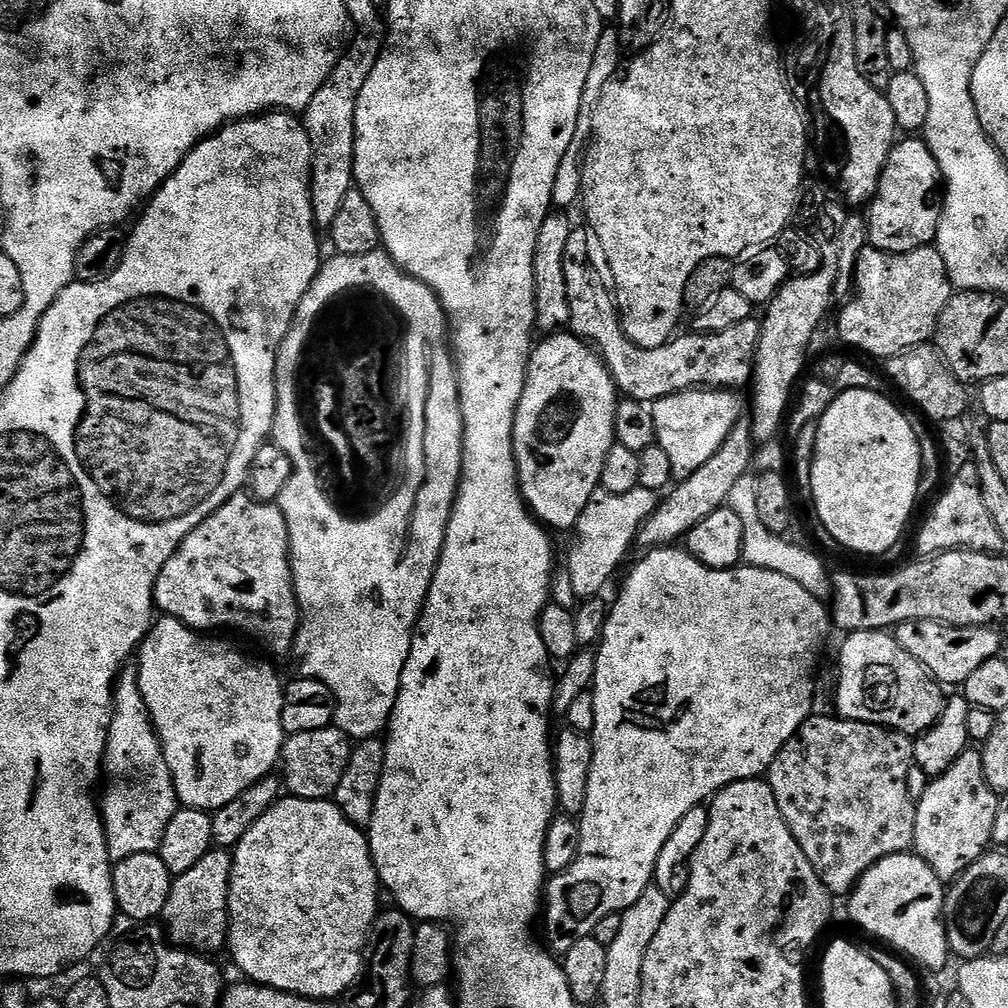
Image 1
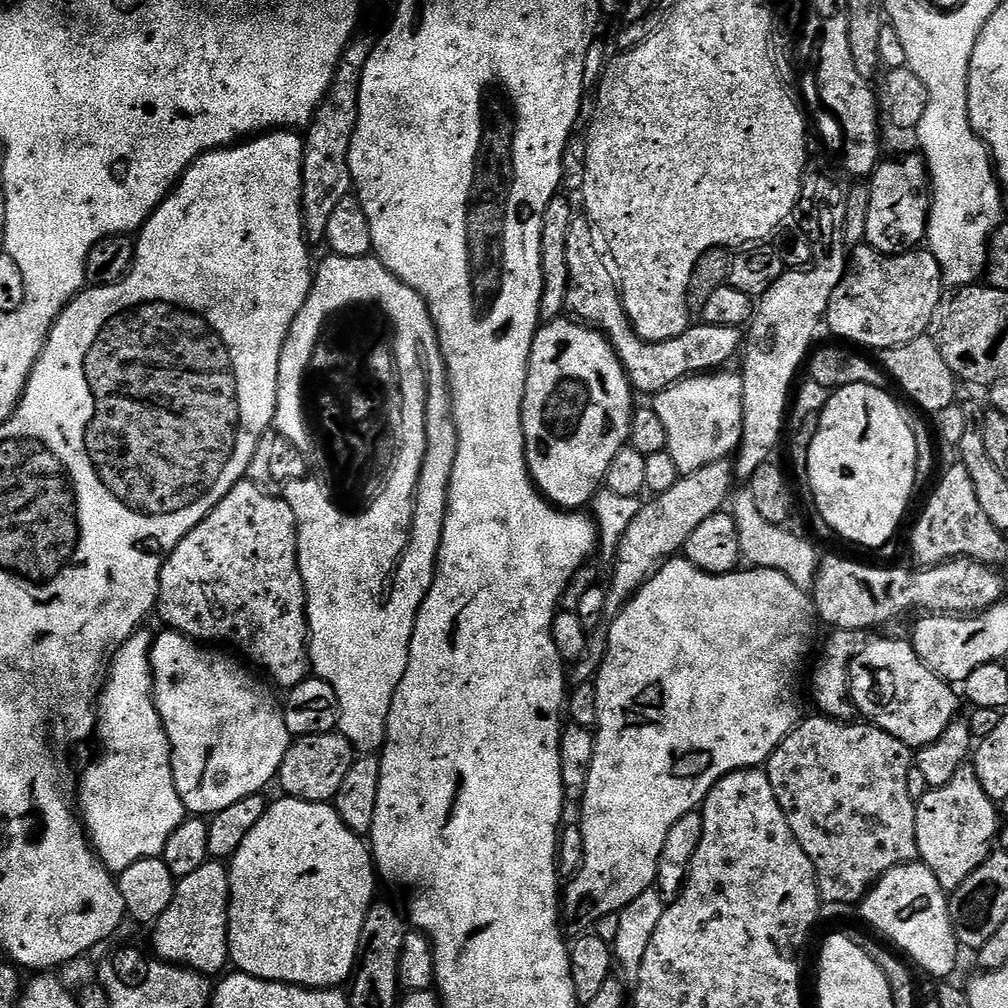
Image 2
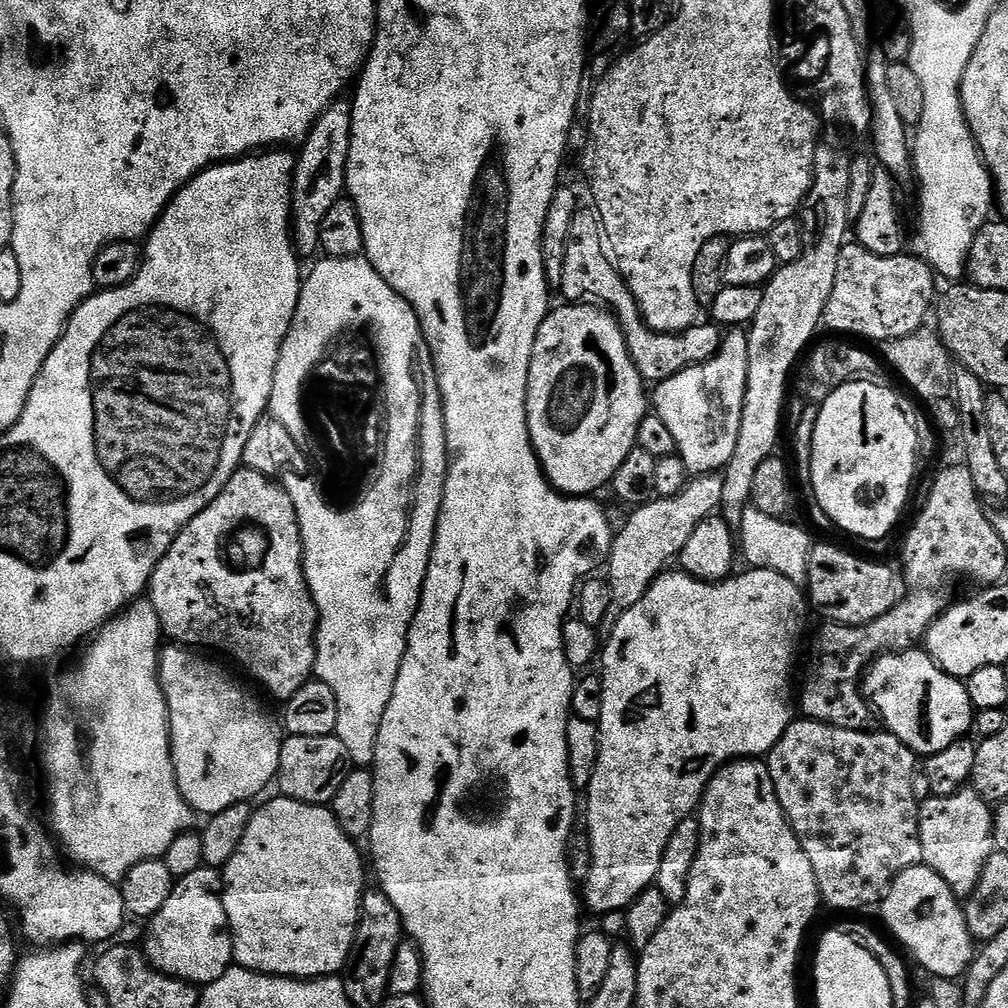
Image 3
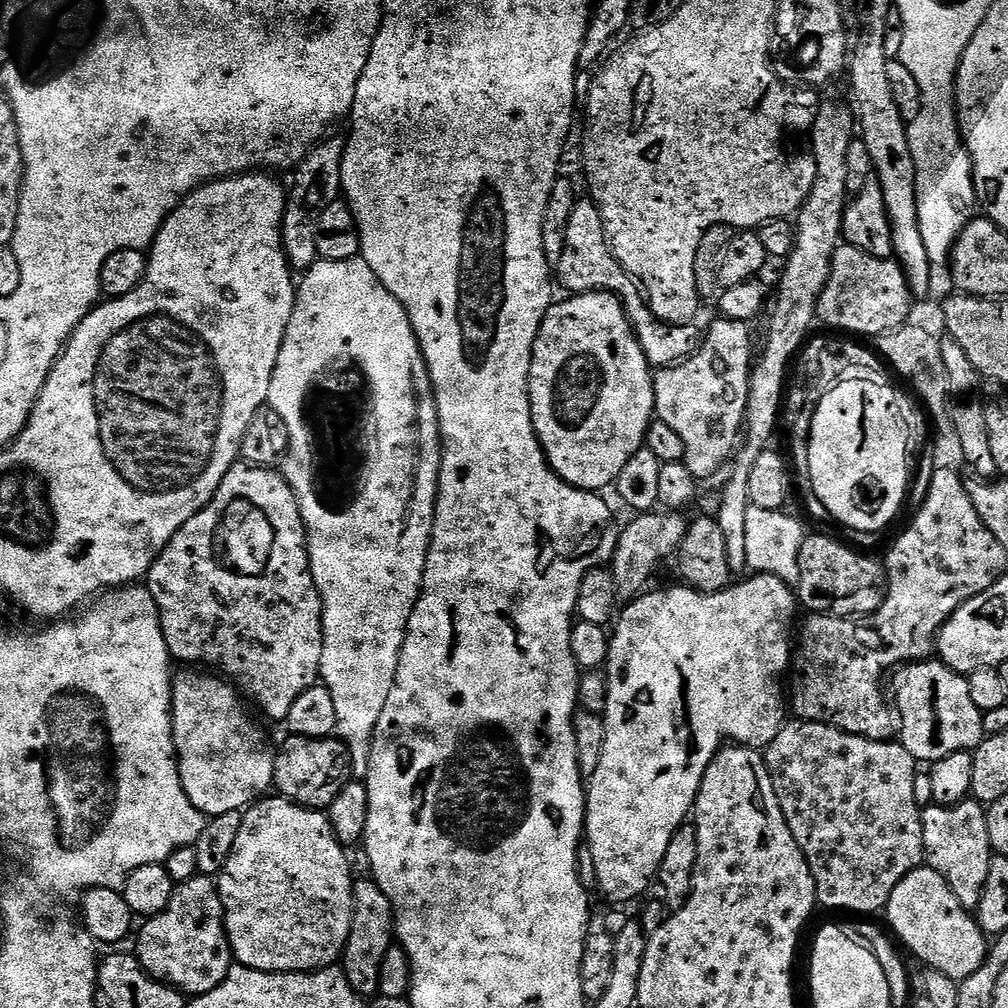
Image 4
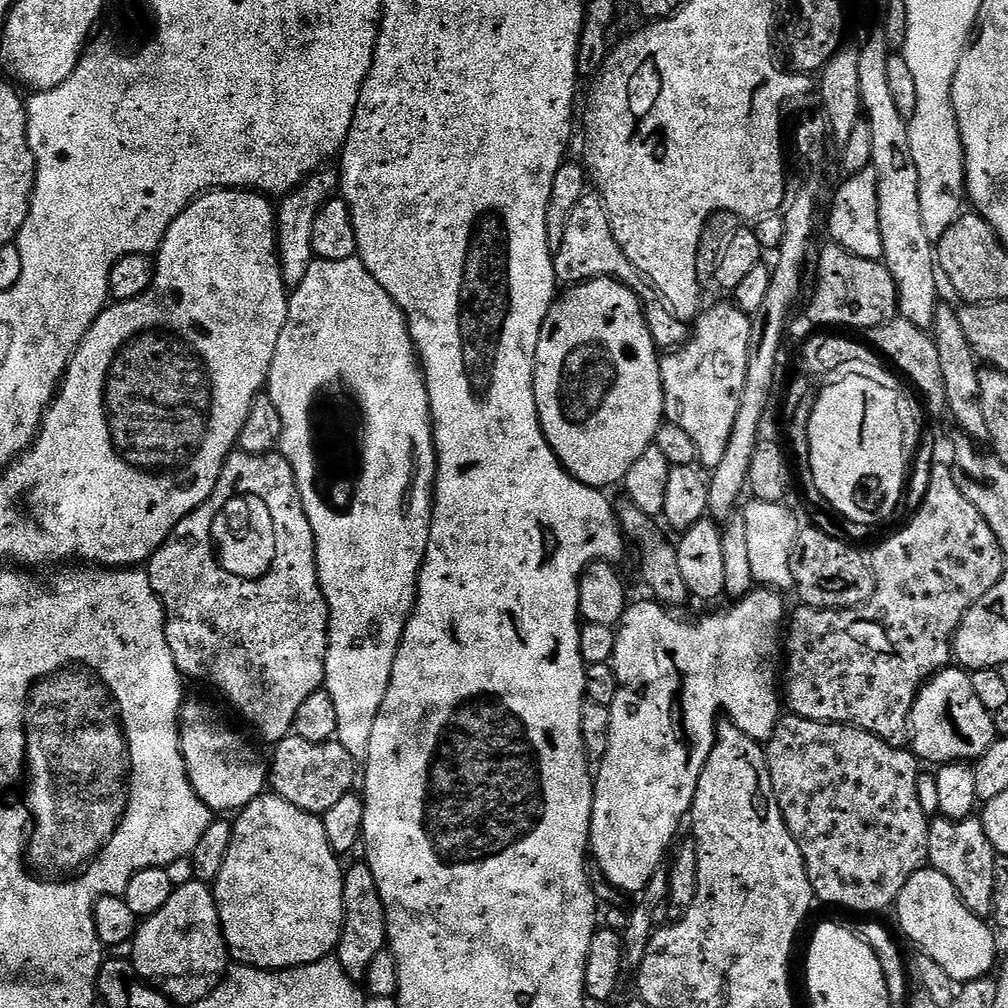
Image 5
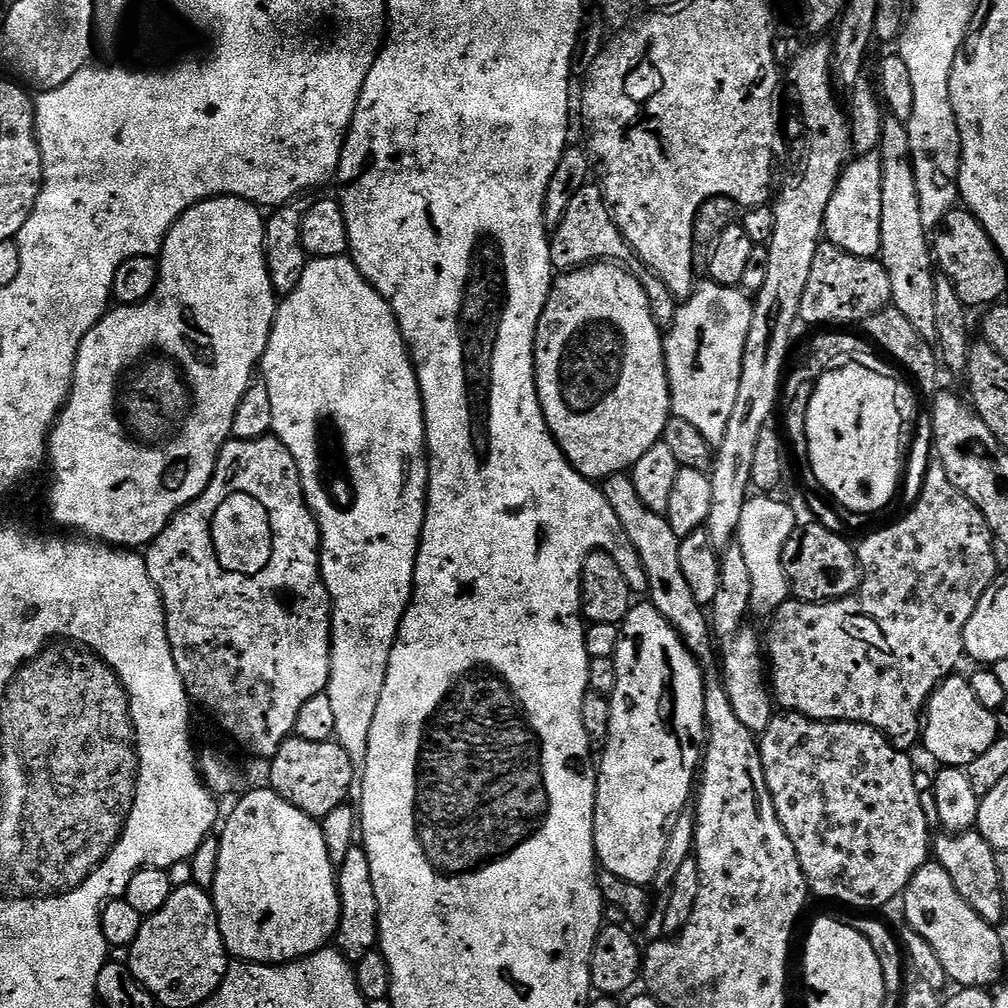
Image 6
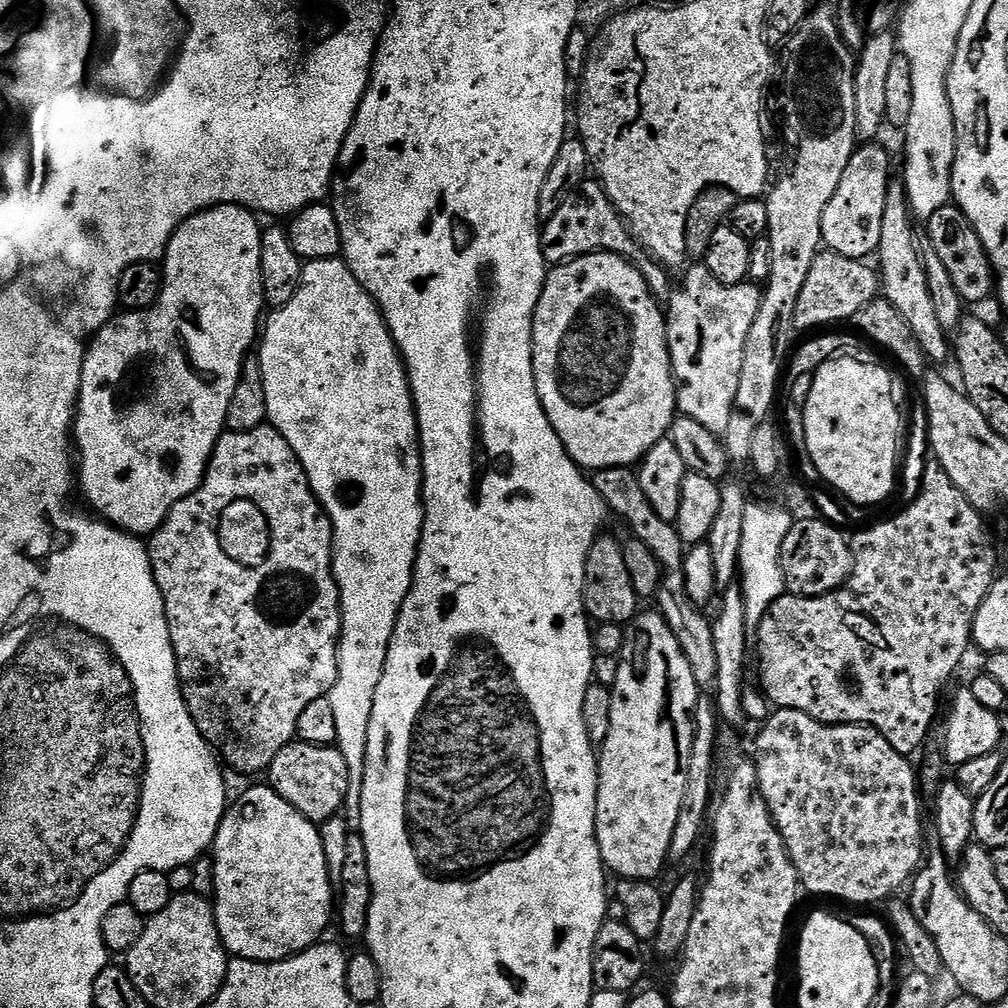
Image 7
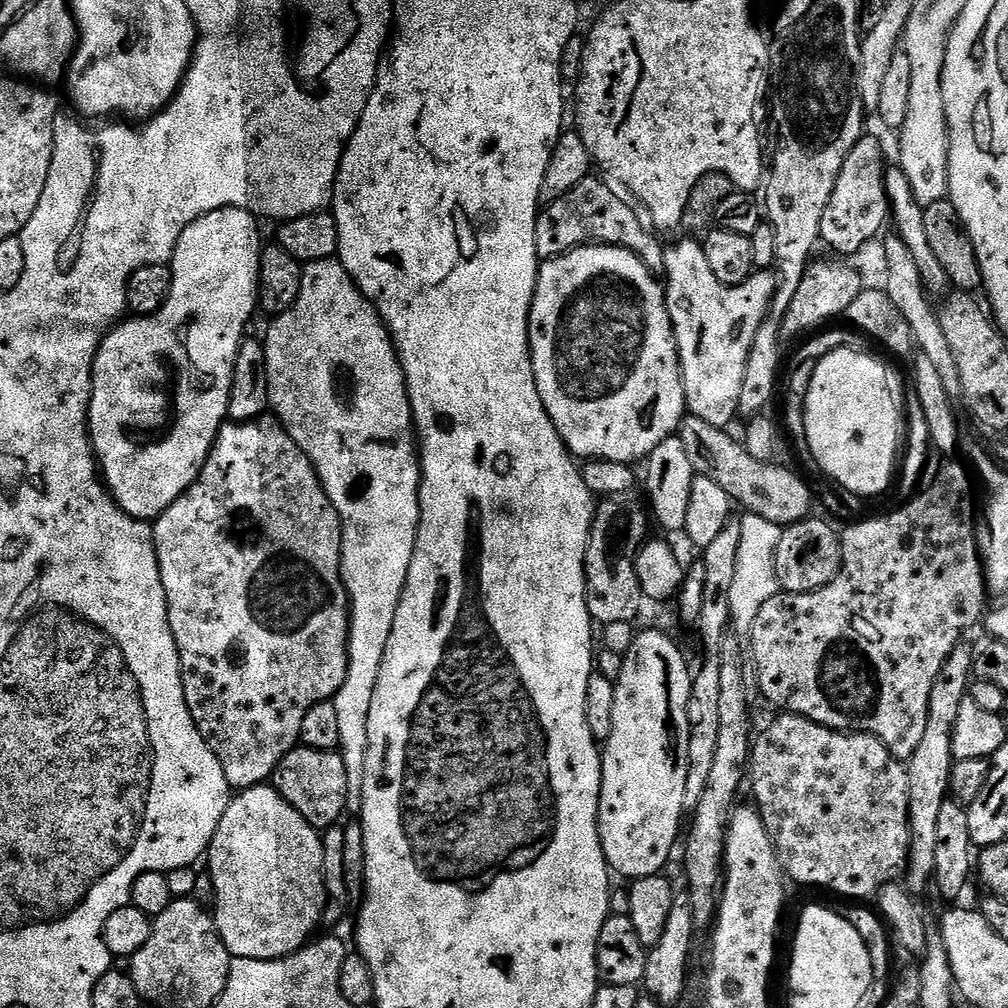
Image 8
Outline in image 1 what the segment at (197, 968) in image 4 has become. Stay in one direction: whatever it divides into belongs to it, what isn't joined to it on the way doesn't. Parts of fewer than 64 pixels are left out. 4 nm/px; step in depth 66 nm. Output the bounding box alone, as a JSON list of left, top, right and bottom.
[162,850,232,954]

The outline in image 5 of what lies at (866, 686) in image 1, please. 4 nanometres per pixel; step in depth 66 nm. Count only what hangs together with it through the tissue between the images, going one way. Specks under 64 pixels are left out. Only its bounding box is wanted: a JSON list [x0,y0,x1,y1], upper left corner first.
[910,666,997,766]

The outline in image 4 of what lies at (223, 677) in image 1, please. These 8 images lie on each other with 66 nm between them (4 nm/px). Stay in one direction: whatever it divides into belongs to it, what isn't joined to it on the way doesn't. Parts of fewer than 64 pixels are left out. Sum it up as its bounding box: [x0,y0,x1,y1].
[172,670,276,817]

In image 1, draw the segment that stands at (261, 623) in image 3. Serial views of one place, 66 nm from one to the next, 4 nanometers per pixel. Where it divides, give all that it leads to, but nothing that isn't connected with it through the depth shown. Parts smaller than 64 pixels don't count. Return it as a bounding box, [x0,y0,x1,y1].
[154,494,300,656]

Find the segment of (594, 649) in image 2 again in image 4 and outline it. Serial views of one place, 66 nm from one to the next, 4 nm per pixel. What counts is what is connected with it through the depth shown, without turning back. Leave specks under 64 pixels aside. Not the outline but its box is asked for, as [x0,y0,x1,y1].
[610,510,690,602]

